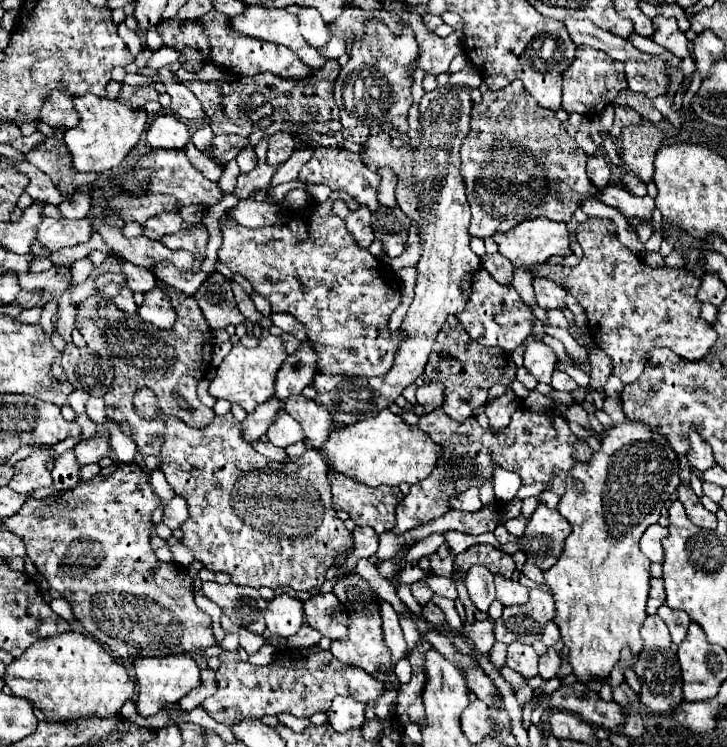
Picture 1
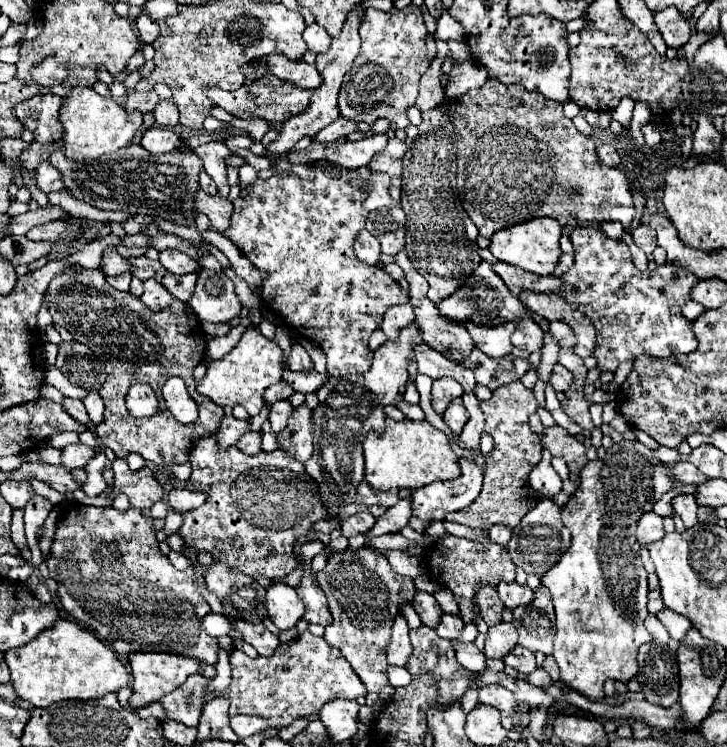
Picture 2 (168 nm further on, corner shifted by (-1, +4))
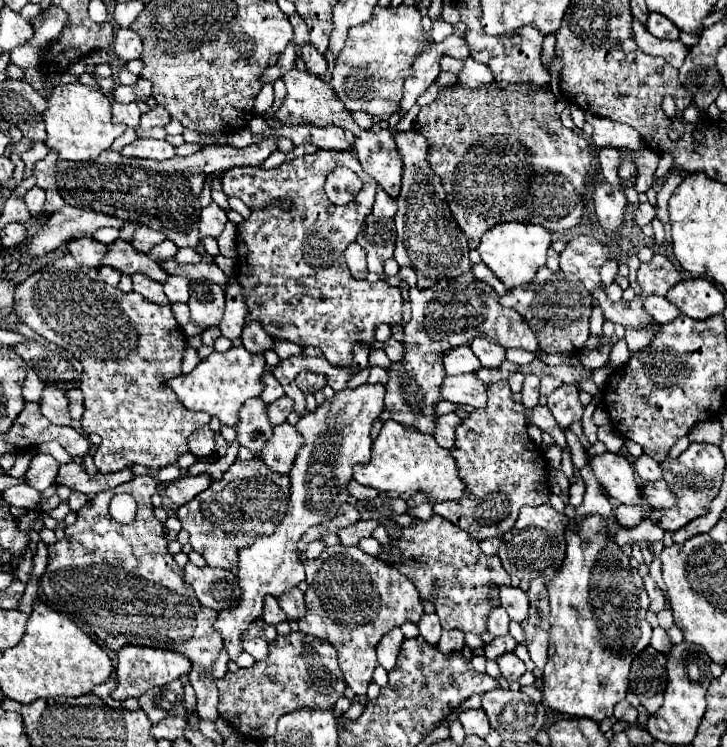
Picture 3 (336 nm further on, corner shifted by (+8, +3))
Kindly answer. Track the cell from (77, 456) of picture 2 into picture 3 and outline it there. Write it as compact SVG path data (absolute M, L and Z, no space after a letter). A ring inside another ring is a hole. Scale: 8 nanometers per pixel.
M34 454L28 472L24 474L24 484L36 488L36 490L46 490L48 486L52 486L56 482L56 474L58 474L58 462L48 456L48 454Z

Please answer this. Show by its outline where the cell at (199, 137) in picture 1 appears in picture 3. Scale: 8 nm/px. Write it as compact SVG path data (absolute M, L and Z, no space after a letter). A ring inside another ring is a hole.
M212 202L208 208L202 208L202 214L200 214L200 222L198 222L198 228L200 228L200 238L218 238L224 230L228 222L228 216L224 210L220 210L216 206L216 202Z

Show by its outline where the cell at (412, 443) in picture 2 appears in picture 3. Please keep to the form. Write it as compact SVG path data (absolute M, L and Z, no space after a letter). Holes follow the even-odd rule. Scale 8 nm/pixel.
M386 420L382 424L380 436L372 444L372 458L368 464L354 466L354 480L364 486L372 486L378 492L394 490L404 496L424 492L432 496L432 502L458 500L466 490L462 478L458 476L458 466L456 460L450 456L450 450L440 448L434 436L410 430L394 420Z

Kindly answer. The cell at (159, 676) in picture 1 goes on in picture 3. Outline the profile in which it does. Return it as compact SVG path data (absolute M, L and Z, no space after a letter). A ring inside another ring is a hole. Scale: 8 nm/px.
M124 646L118 652L118 658L116 658L116 680L118 680L118 686L114 688L112 698L114 700L126 700L130 696L136 698L148 688L164 686L164 684L180 678L182 674L188 674L190 666L192 664L190 664L188 658L184 658L182 654L170 652L170 650L142 648L142 646Z

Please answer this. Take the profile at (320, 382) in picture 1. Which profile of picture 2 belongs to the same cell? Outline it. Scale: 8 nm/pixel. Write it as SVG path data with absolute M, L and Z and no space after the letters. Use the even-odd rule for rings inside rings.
M287 371L283 373L283 381L287 381L295 391L299 393L315 393L325 381L329 379L329 373L293 373L293 371Z

